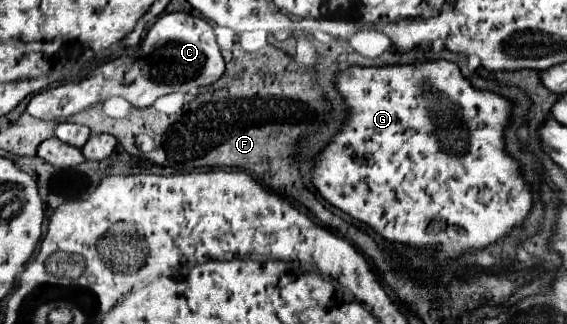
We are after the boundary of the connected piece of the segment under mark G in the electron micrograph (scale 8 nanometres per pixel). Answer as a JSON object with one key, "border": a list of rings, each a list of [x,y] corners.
{"border":[[[447,60],[423,62],[423,64],[411,64],[411,66],[393,66],[393,68],[351,66],[349,70],[335,76],[335,84],[347,100],[349,120],[345,122],[343,130],[333,138],[333,142],[323,150],[323,154],[319,156],[319,162],[315,166],[315,172],[313,172],[315,188],[335,208],[347,212],[355,220],[367,222],[377,232],[381,232],[389,242],[401,242],[401,244],[417,246],[417,248],[435,248],[437,250],[435,258],[439,258],[439,260],[449,260],[453,256],[459,256],[463,250],[485,248],[487,244],[491,244],[491,242],[499,240],[501,236],[505,236],[507,232],[511,232],[513,226],[519,226],[523,222],[523,218],[527,216],[527,212],[531,208],[531,192],[519,172],[521,168],[503,150],[503,130],[509,122],[509,112],[511,112],[509,100],[505,100],[503,96],[497,96],[497,94],[475,90],[463,78],[457,64],[447,62]]]}

